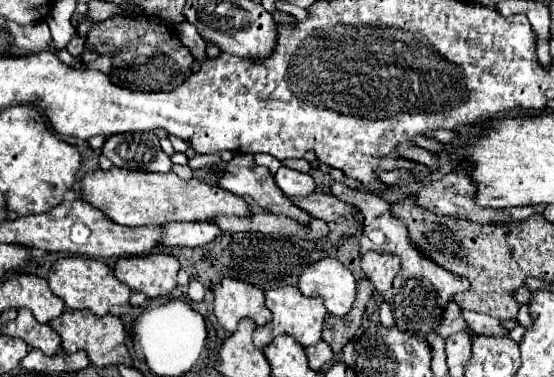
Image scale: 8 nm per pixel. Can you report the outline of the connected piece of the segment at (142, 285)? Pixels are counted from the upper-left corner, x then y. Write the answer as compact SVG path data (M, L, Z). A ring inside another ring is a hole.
M163 253L121 257L115 265L115 277L147 297L169 295L177 285L177 271L179 261Z

